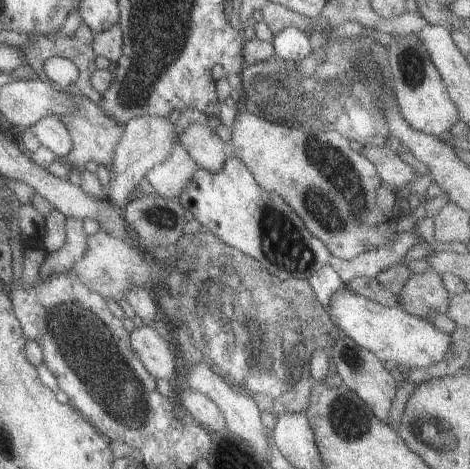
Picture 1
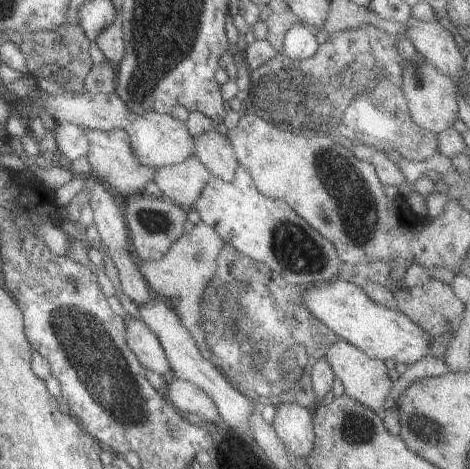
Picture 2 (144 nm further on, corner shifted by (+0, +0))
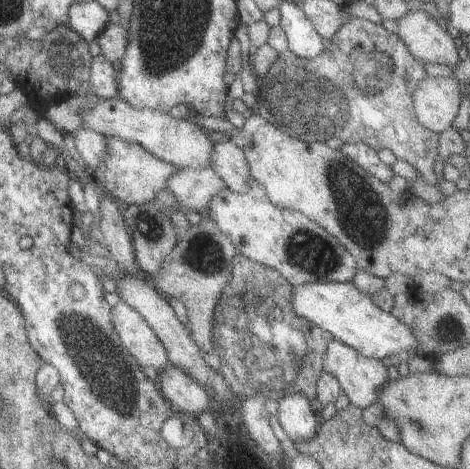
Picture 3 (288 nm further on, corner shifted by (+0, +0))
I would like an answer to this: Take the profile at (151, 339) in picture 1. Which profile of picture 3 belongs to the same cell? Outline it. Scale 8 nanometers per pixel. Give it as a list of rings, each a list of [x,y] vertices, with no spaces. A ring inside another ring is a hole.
[[[119,300],[115,308],[111,308],[111,322],[117,330],[119,342],[137,360],[141,370],[145,366],[151,366],[157,372],[161,372],[169,366],[167,352],[163,344],[157,340],[155,332],[139,316],[139,312],[129,308],[123,300]]]

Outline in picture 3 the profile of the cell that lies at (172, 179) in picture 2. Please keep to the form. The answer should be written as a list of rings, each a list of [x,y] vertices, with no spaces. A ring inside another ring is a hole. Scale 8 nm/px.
[[[179,168],[165,180],[167,192],[171,192],[183,212],[205,214],[215,192],[225,188],[225,182],[207,168]]]

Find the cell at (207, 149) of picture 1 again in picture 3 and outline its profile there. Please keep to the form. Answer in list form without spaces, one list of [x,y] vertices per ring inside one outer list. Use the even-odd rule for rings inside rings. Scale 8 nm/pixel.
[[[215,142],[211,148],[209,168],[225,182],[225,188],[231,192],[243,194],[247,190],[249,168],[239,146],[233,142]]]

